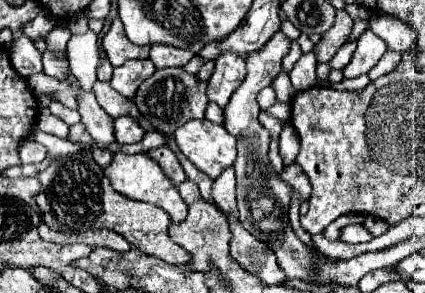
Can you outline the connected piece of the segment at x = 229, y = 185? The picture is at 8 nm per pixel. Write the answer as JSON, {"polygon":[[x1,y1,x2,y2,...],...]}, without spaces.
{"polygon":[[227,168,215,182,213,182,213,192,211,196,215,198,213,202,227,214,227,216,235,216,237,208,235,208,235,172,233,168]]}

